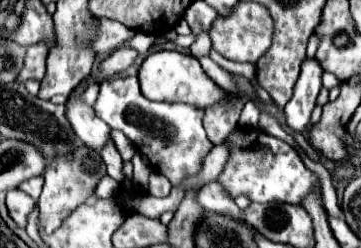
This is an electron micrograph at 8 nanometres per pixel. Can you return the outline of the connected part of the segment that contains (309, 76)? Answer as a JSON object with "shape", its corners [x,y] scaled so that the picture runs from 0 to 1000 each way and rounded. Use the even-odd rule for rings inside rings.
{"shape":[[[845,238],[834,270],[834,302],[812,367],[812,391],[784,431],[795,504],[823,536],[839,536],[861,496],[861,448],[873,440],[878,383],[889,367],[889,294],[895,278],[884,270],[878,246]]]}

